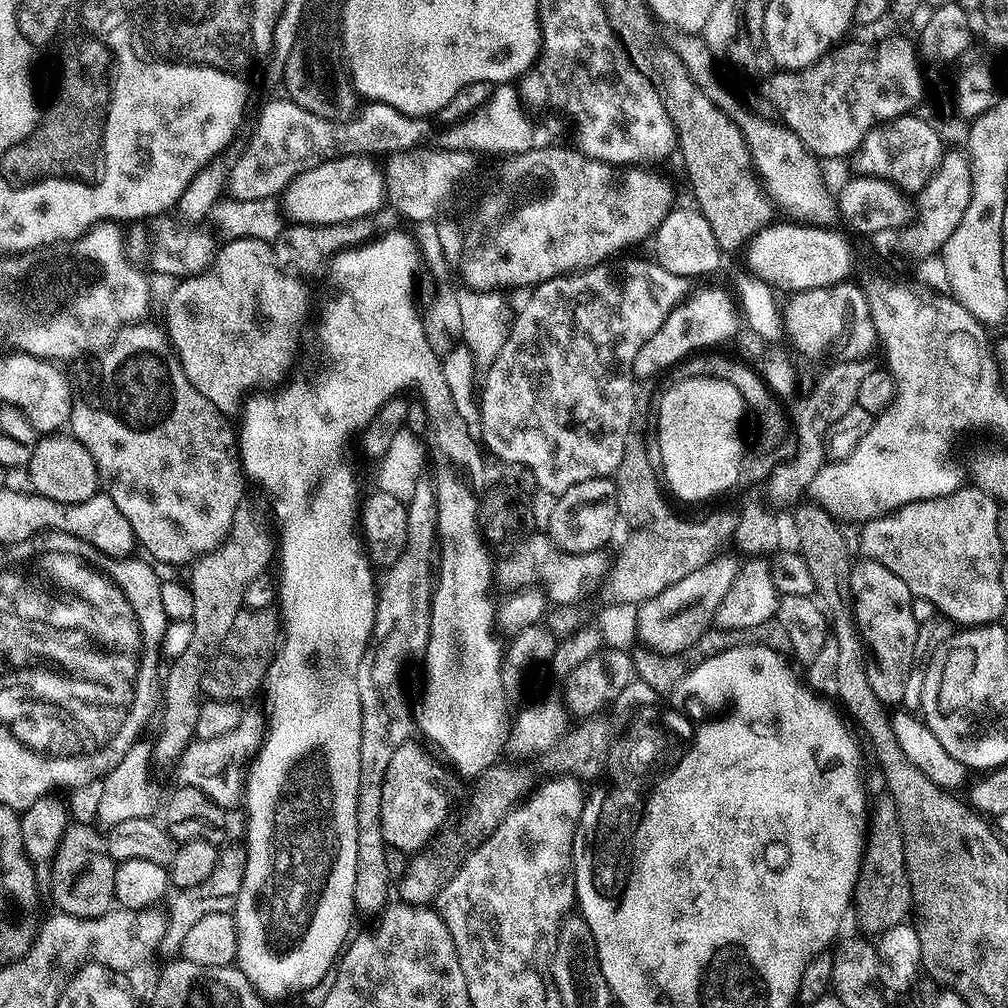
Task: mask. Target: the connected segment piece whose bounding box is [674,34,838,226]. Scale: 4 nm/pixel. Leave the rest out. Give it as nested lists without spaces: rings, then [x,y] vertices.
[[[680,34],[676,36],[674,49],[690,78],[704,92],[706,98],[714,103],[736,124],[752,157],[752,167],[767,197],[777,209],[785,212],[785,217],[793,221],[813,226],[832,226],[838,220],[838,200],[828,189],[824,181],[824,172],[820,169],[821,161],[809,152],[795,134],[782,122],[767,120],[756,112],[751,112],[734,93],[720,85],[716,72],[712,69],[714,57],[707,43],[696,34]]]

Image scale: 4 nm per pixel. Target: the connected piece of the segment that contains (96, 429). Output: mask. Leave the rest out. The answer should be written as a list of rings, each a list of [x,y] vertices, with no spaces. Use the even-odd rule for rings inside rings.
[[[146,323],[125,324],[113,336],[110,347],[95,357],[96,365],[89,370],[88,377],[80,384],[80,389],[76,388],[72,393],[72,412],[68,415],[67,427],[70,429],[70,435],[78,442],[82,442],[82,446],[90,452],[90,458],[94,460],[103,491],[114,502],[114,506],[118,506],[118,510],[122,510],[122,515],[130,522],[130,530],[134,530],[137,545],[141,549],[144,547],[149,552],[147,555],[157,565],[184,563],[187,565],[193,558],[199,558],[205,552],[213,552],[228,537],[228,532],[234,522],[234,510],[238,510],[241,500],[246,496],[246,492],[244,492],[246,477],[238,455],[238,436],[233,425],[232,428],[228,425],[229,417],[216,409],[192,385],[190,378],[186,378],[186,370],[182,370],[180,359],[176,356],[176,349],[168,339],[165,329],[161,325],[159,328],[156,324]]]

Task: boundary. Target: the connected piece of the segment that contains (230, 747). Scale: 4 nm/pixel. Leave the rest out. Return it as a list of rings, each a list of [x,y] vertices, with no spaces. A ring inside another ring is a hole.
[[[245,711],[242,722],[230,730],[230,734],[205,740],[193,739],[175,765],[177,781],[186,786],[194,786],[194,790],[202,790],[225,810],[231,810],[236,803],[243,801],[246,796],[246,777],[248,769],[256,753],[264,745],[266,737],[266,716],[263,712]]]

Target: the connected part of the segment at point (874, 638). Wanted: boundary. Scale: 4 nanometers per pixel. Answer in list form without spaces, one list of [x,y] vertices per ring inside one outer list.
[[[861,559],[853,563],[850,574],[852,591],[852,617],[864,639],[864,647],[870,657],[868,681],[870,690],[885,706],[903,705],[908,676],[914,671],[914,642],[918,642],[921,621],[916,620],[916,608],[910,586],[898,578],[882,562]]]

